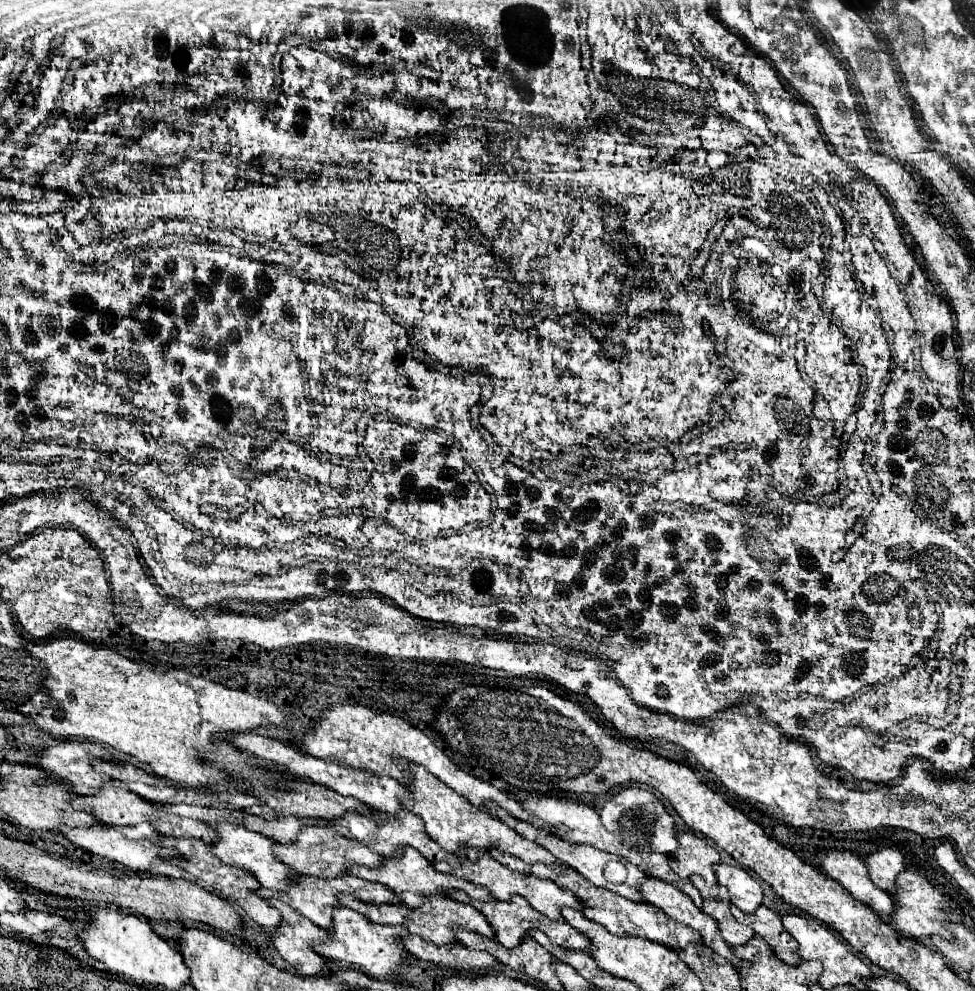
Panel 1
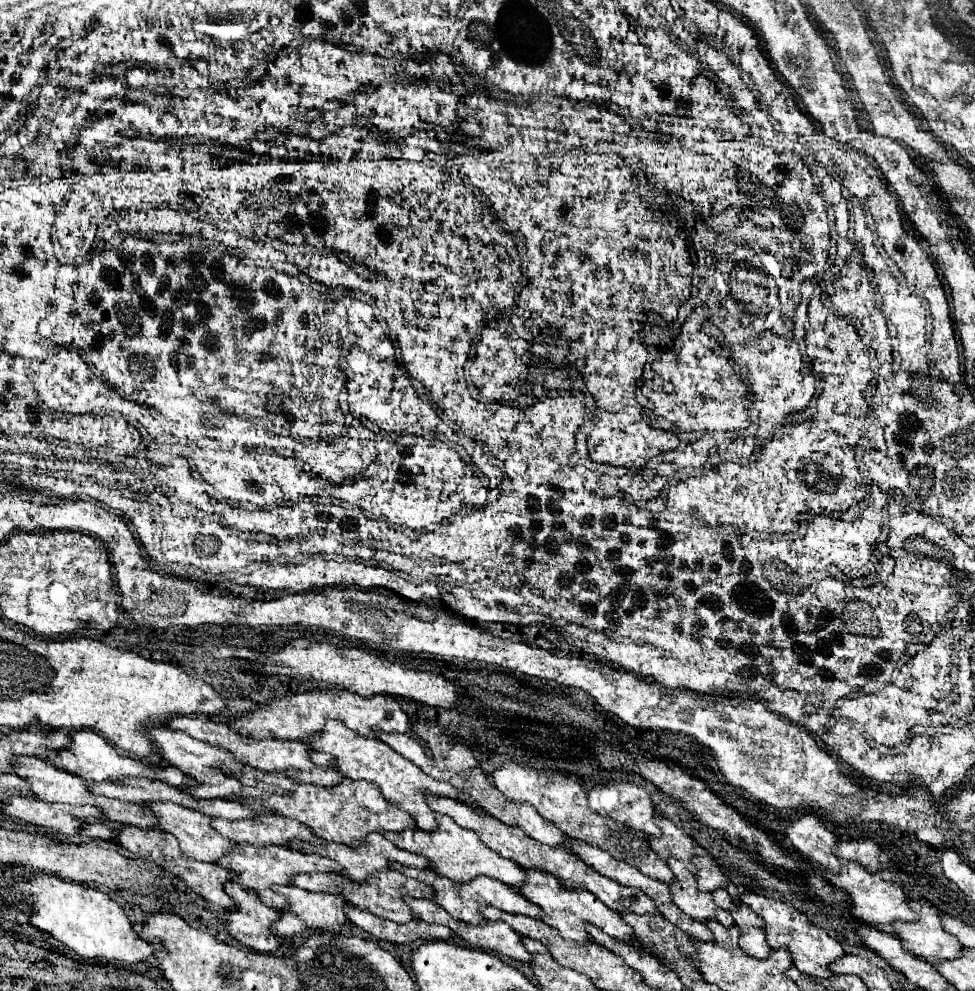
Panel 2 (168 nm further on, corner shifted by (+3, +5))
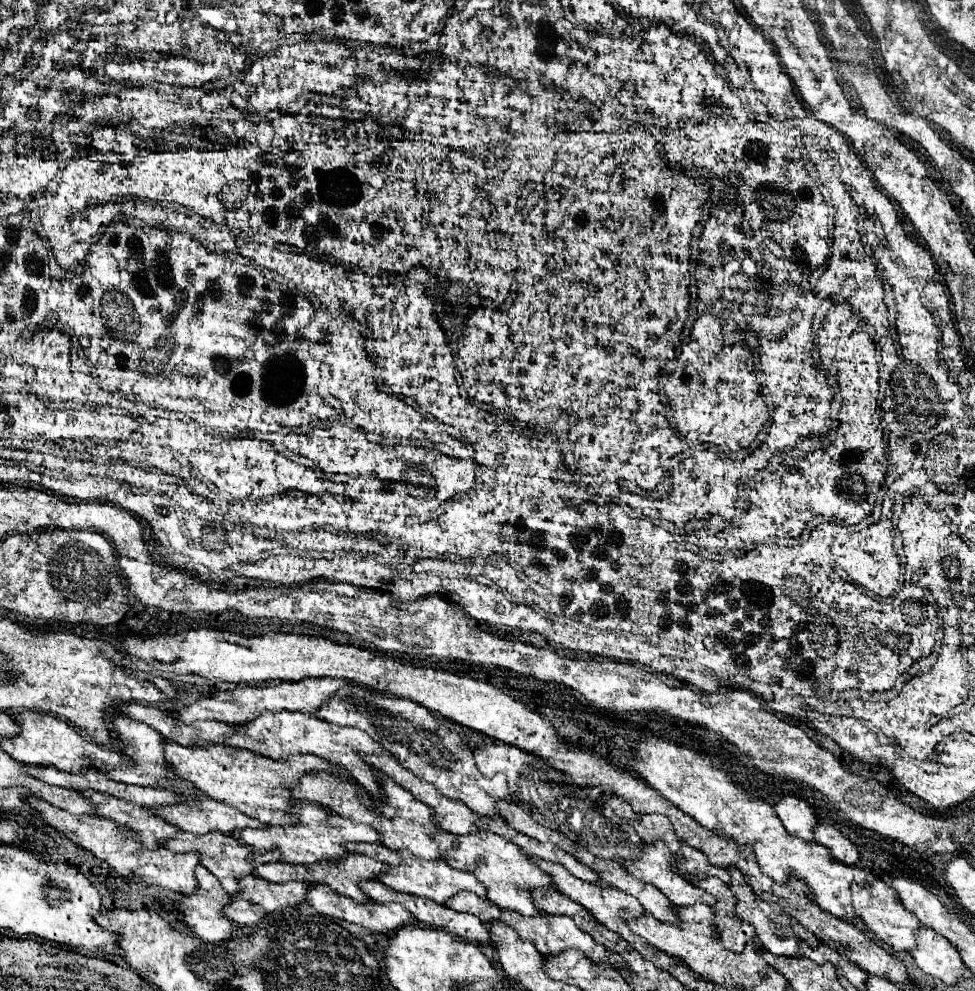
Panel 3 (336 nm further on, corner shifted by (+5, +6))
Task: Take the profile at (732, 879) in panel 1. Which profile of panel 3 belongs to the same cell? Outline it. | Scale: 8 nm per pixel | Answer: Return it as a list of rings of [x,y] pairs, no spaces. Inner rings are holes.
[[[682,842],[680,854],[682,854],[682,858],[674,862],[674,870],[676,870],[676,872],[688,872],[688,874],[698,872],[698,874],[696,874],[698,878],[704,878],[704,876],[718,876],[718,878],[722,878],[722,880],[728,884],[730,874],[728,874],[724,868],[710,866],[708,860],[706,860],[706,856],[704,856],[702,852],[694,850],[692,846],[688,846],[686,842]]]

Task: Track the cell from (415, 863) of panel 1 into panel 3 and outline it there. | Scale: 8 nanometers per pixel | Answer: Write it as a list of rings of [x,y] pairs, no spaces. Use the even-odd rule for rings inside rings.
[[[302,804],[298,808],[298,824],[288,824],[288,826],[266,826],[266,828],[244,828],[242,832],[232,832],[236,840],[242,844],[250,844],[262,850],[278,850],[280,852],[280,862],[290,862],[290,864],[314,864],[320,860],[338,860],[340,856],[346,854],[346,840],[356,840],[356,842],[380,842],[378,832],[374,832],[368,824],[354,822],[344,816],[326,816],[318,806],[314,804]]]

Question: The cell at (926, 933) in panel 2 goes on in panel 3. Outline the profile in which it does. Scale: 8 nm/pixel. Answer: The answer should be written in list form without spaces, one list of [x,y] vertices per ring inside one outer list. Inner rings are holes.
[[[874,878],[870,884],[852,884],[852,904],[858,912],[858,918],[866,924],[868,930],[872,930],[882,942],[886,942],[894,952],[908,952],[914,948],[914,932],[920,928],[920,922],[914,914],[910,914],[898,900],[896,892],[882,882],[880,878]]]

